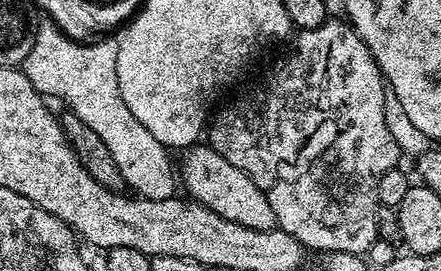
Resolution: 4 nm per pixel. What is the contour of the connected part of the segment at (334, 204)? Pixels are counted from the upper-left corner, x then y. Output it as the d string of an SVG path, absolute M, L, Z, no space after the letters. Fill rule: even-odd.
M327 19L319 27L300 30L292 38L292 41L294 40L293 50L290 51L289 58L270 75L269 82L266 85L259 86L254 93L239 98L234 105L219 110L217 118L214 121L212 118L208 122L207 144L216 153L223 155L223 159L227 159L227 163L231 163L231 167L239 167L239 171L243 171L249 176L251 183L255 183L255 187L259 187L259 191L263 191L267 203L271 203L276 228L283 230L287 235L291 235L301 245L304 245L306 250L318 249L322 255L331 253L365 255L368 254L371 243L379 240L377 235L377 206L381 204L377 194L379 179L383 179L383 175L387 175L387 171L398 168L397 157L402 156L402 151L395 143L395 139L387 127L387 119L385 118L387 85L381 76L381 68L373 61L371 51L363 43L361 36L356 33L351 25L344 20L341 21Z

